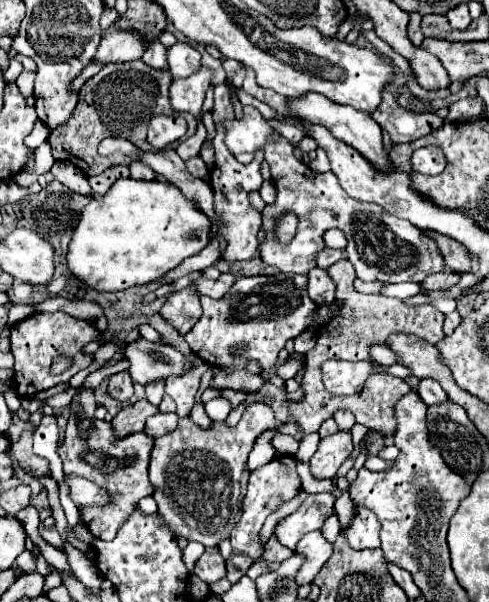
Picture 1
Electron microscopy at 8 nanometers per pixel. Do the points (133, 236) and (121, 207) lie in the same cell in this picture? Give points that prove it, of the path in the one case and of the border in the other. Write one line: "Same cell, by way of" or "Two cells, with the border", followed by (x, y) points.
Same cell, by way of (128, 222)

